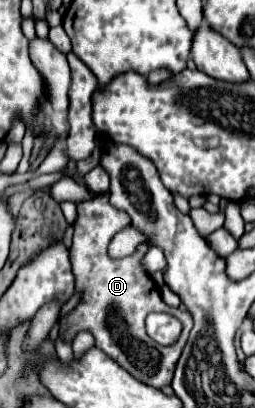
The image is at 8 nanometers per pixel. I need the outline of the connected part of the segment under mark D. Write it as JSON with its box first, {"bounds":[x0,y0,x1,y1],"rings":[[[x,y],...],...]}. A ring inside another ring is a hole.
{"bounds":[59,192,193,388],"rings":[[[101,192],[95,194],[91,200],[85,202],[77,202],[77,218],[73,222],[75,234],[73,234],[73,246],[71,246],[71,266],[73,266],[73,276],[75,276],[75,294],[79,294],[79,304],[61,318],[61,326],[59,326],[59,336],[65,342],[73,342],[73,338],[87,330],[93,334],[95,338],[95,348],[99,348],[101,352],[105,352],[111,360],[115,360],[121,368],[125,368],[127,372],[131,372],[137,380],[151,384],[155,388],[161,388],[165,384],[171,384],[173,378],[173,370],[175,370],[175,362],[181,356],[181,350],[187,342],[189,330],[193,326],[193,318],[189,312],[179,310],[179,308],[171,308],[167,306],[161,296],[159,296],[159,288],[157,284],[149,278],[149,274],[143,268],[143,256],[147,254],[147,248],[139,248],[131,258],[119,258],[119,260],[111,260],[107,254],[107,246],[111,242],[111,238],[121,230],[121,226],[127,226],[131,220],[127,218],[127,214],[115,206],[111,206],[109,202],[109,192]],[[151,312],[167,312],[175,318],[181,320],[183,324],[183,332],[181,332],[181,344],[173,344],[173,346],[161,346],[157,344],[153,338],[147,336],[145,332],[145,318]]]}

